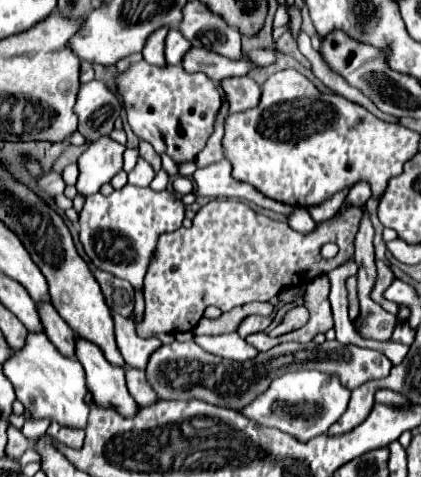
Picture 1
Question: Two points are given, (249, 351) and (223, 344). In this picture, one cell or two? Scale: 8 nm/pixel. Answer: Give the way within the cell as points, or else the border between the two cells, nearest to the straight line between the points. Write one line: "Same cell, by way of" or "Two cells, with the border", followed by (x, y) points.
Same cell, by way of (236, 351)

